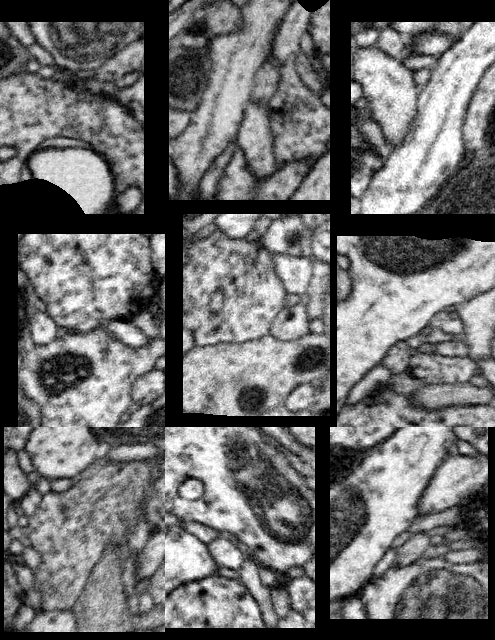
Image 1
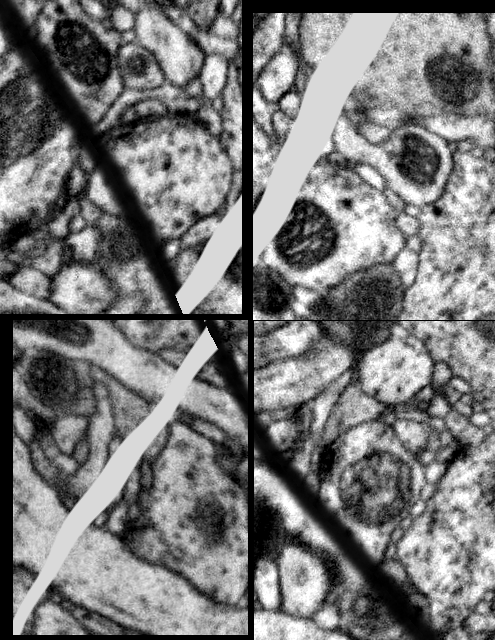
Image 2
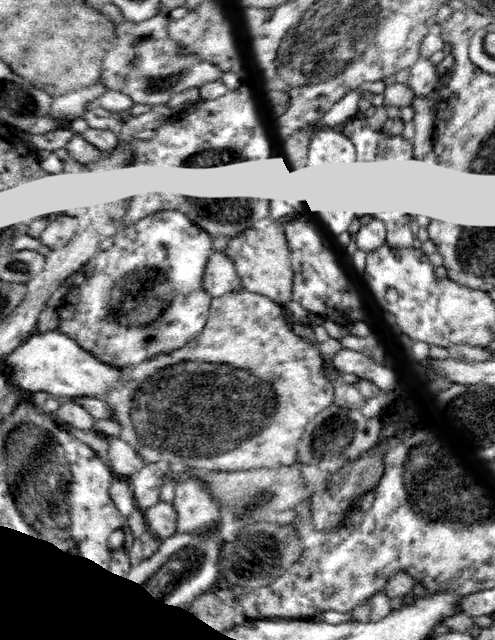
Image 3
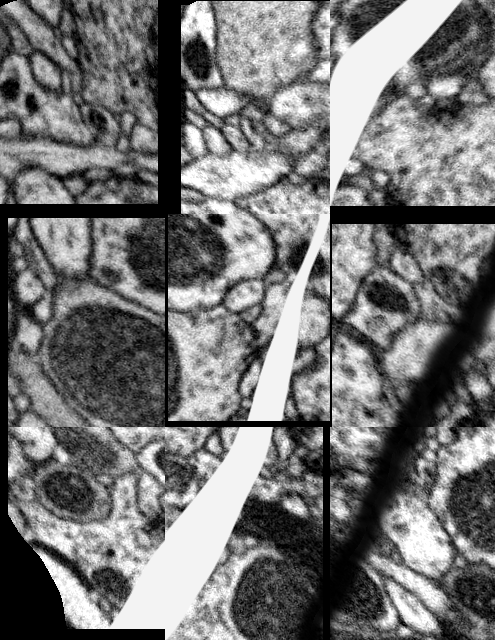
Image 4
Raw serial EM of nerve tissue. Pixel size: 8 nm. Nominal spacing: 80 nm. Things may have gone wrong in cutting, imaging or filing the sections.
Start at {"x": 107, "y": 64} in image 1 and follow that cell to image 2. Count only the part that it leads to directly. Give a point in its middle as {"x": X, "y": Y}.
{"x": 414, "y": 436}

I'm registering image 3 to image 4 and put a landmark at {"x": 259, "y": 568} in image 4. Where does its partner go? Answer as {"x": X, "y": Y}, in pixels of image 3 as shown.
{"x": 412, "y": 464}

